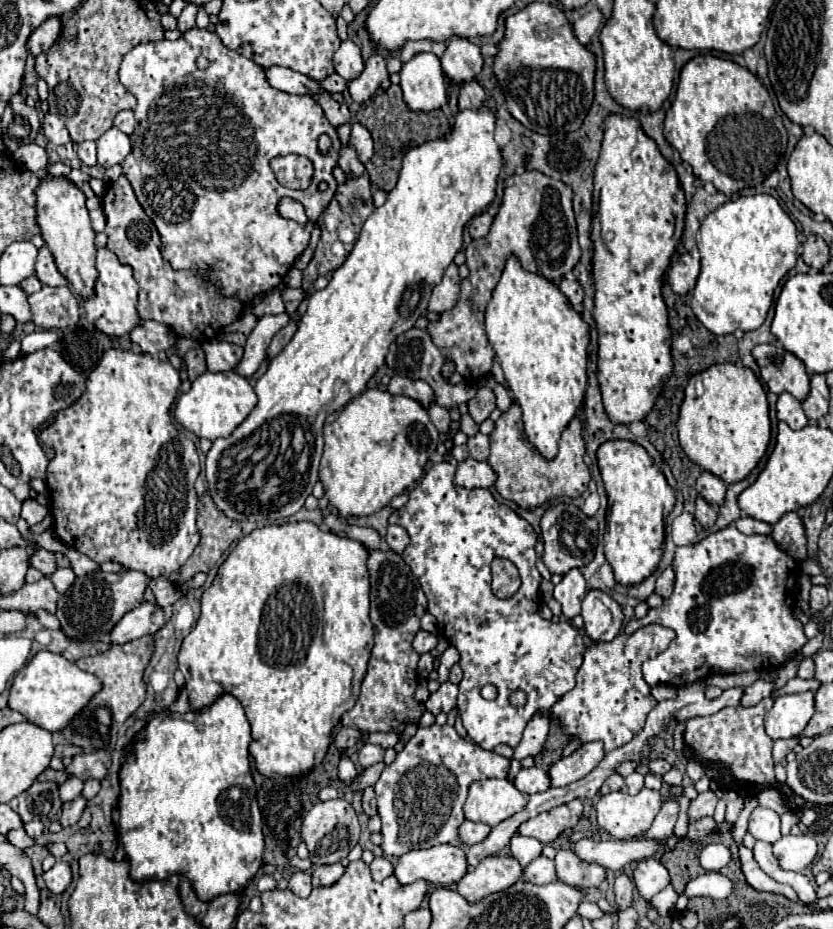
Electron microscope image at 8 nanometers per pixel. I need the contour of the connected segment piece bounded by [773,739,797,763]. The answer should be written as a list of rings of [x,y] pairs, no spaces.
[[[779,739],[779,741],[775,741],[775,745],[773,745],[773,759],[775,759],[775,763],[779,763],[777,759],[785,759],[785,755],[793,749],[797,745],[797,739],[791,739],[791,741],[783,741],[783,739]]]

